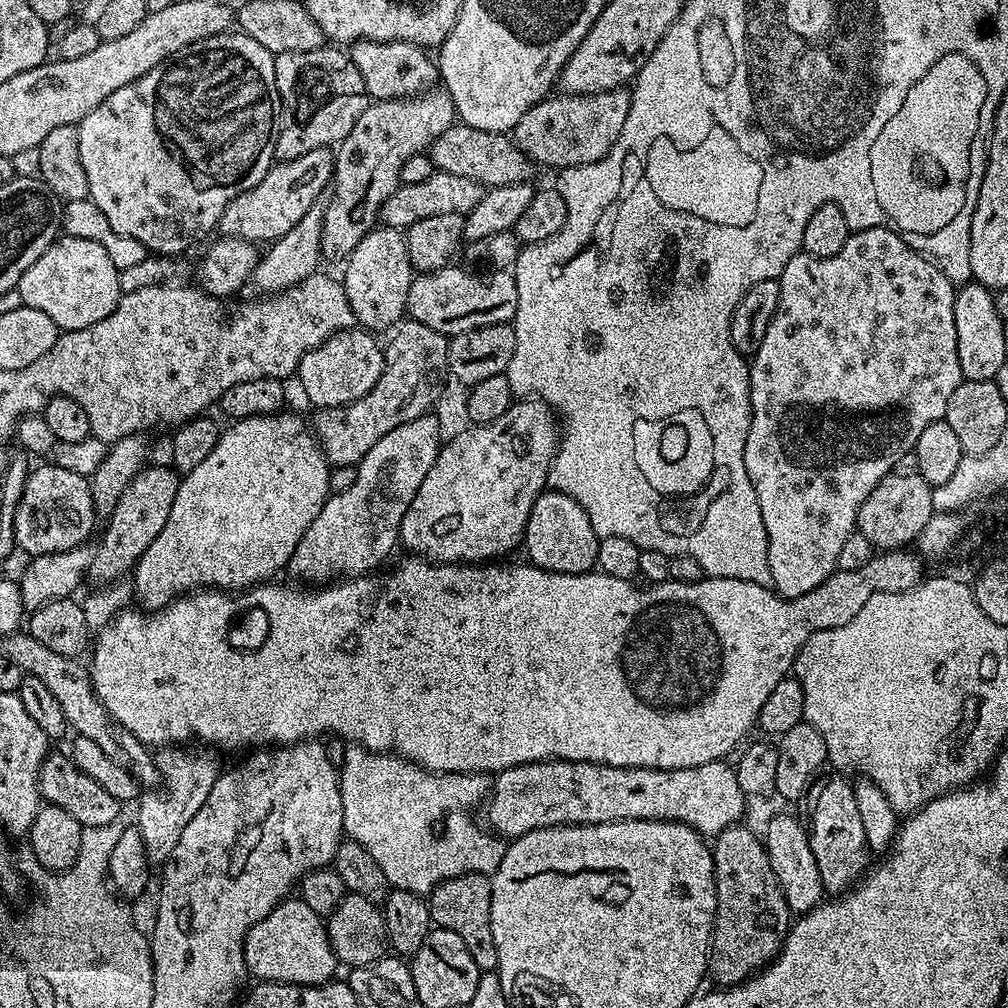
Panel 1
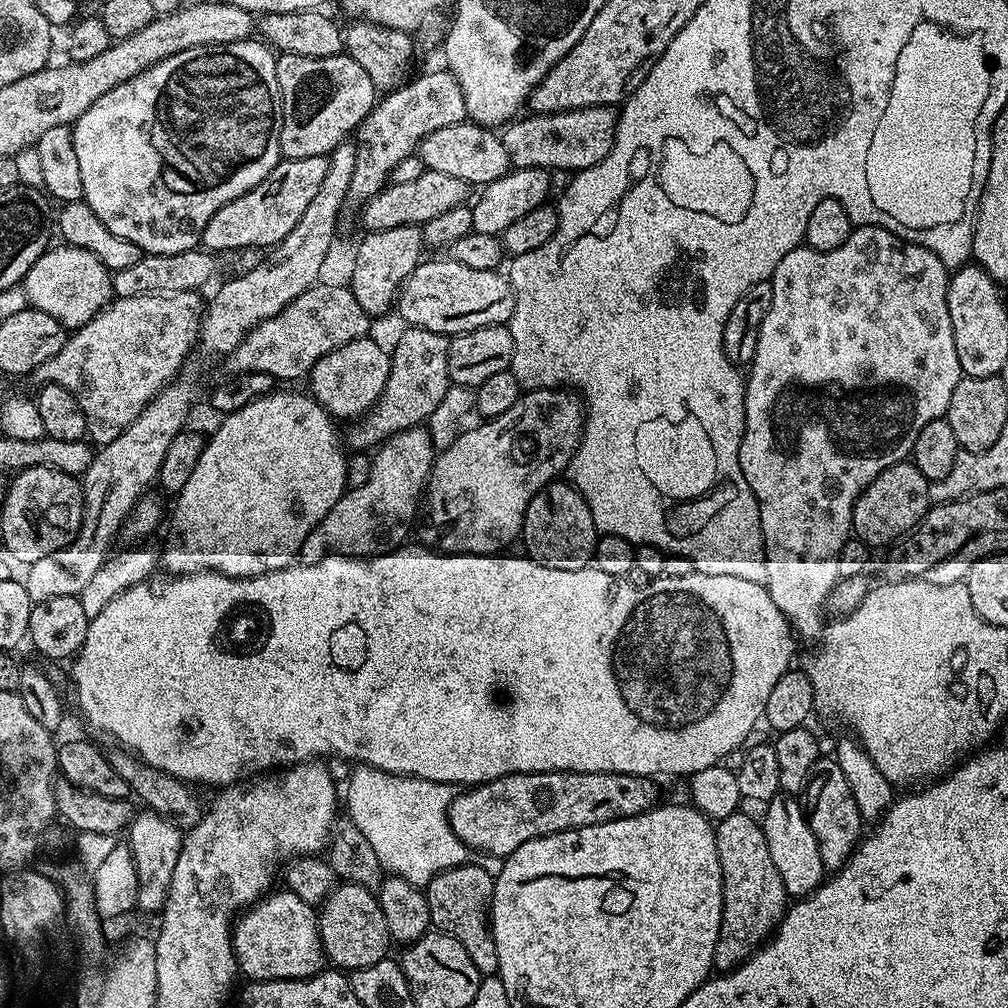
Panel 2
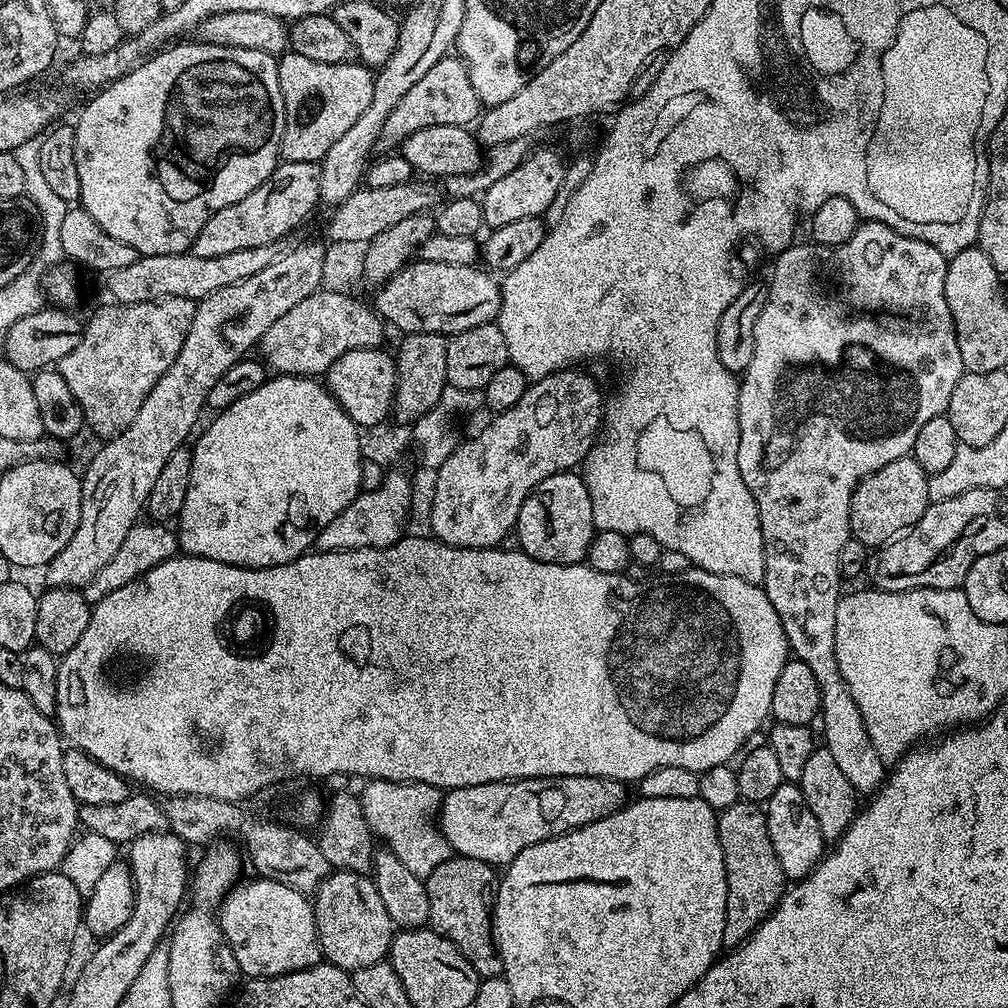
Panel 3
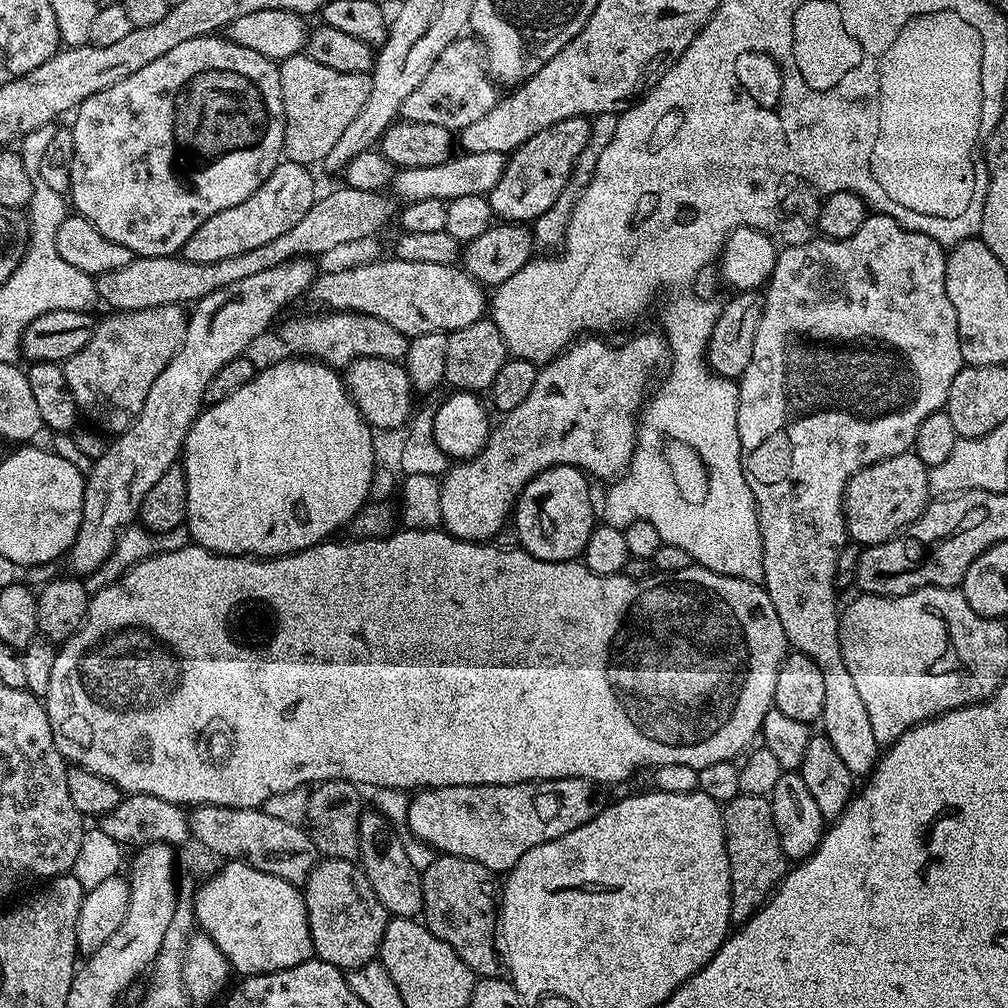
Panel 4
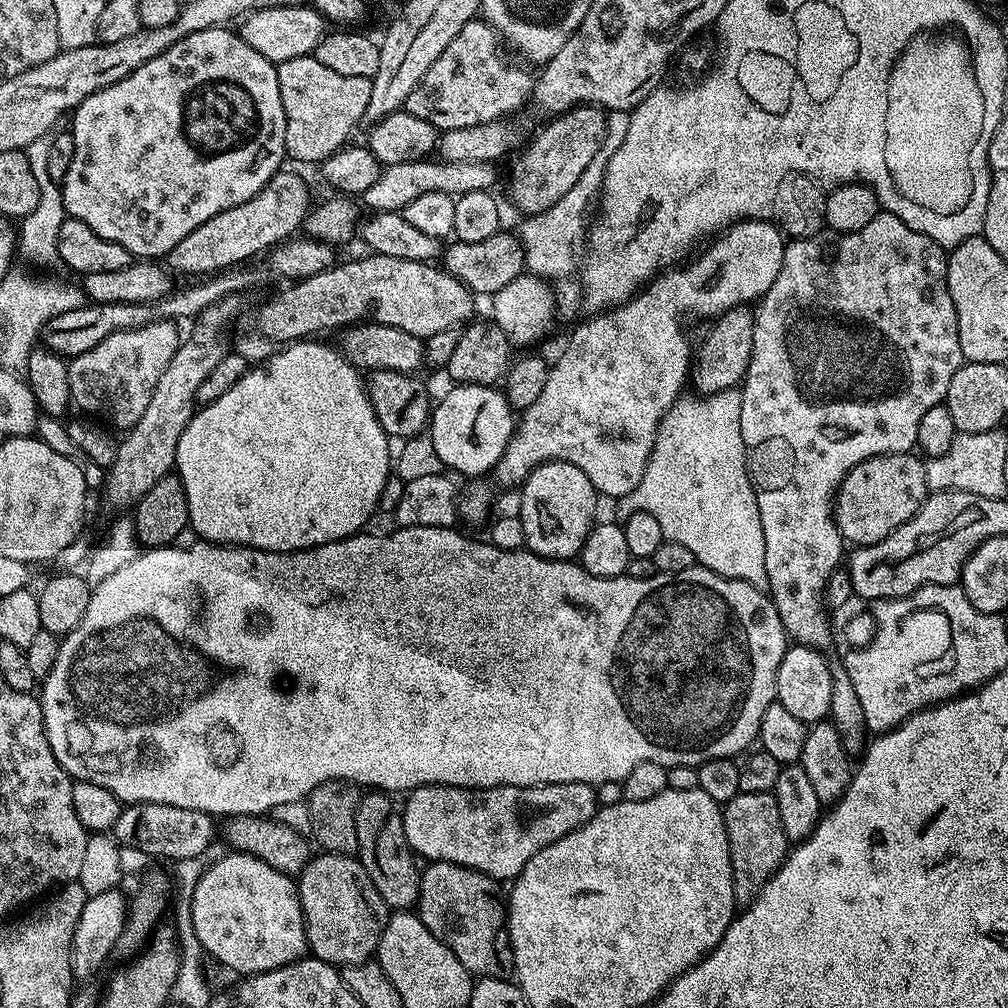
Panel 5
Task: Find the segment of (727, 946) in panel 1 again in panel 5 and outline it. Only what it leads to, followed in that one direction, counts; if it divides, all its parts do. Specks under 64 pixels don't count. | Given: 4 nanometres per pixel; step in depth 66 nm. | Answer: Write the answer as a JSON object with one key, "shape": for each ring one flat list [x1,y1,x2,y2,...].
{"shape":[[739,792,723,805,726,838,730,846,730,866,734,882,734,898,737,905,747,906,755,900,764,888,764,883,776,873,787,858,790,851,788,835,782,830,782,816,778,814,778,802,772,792]]}

